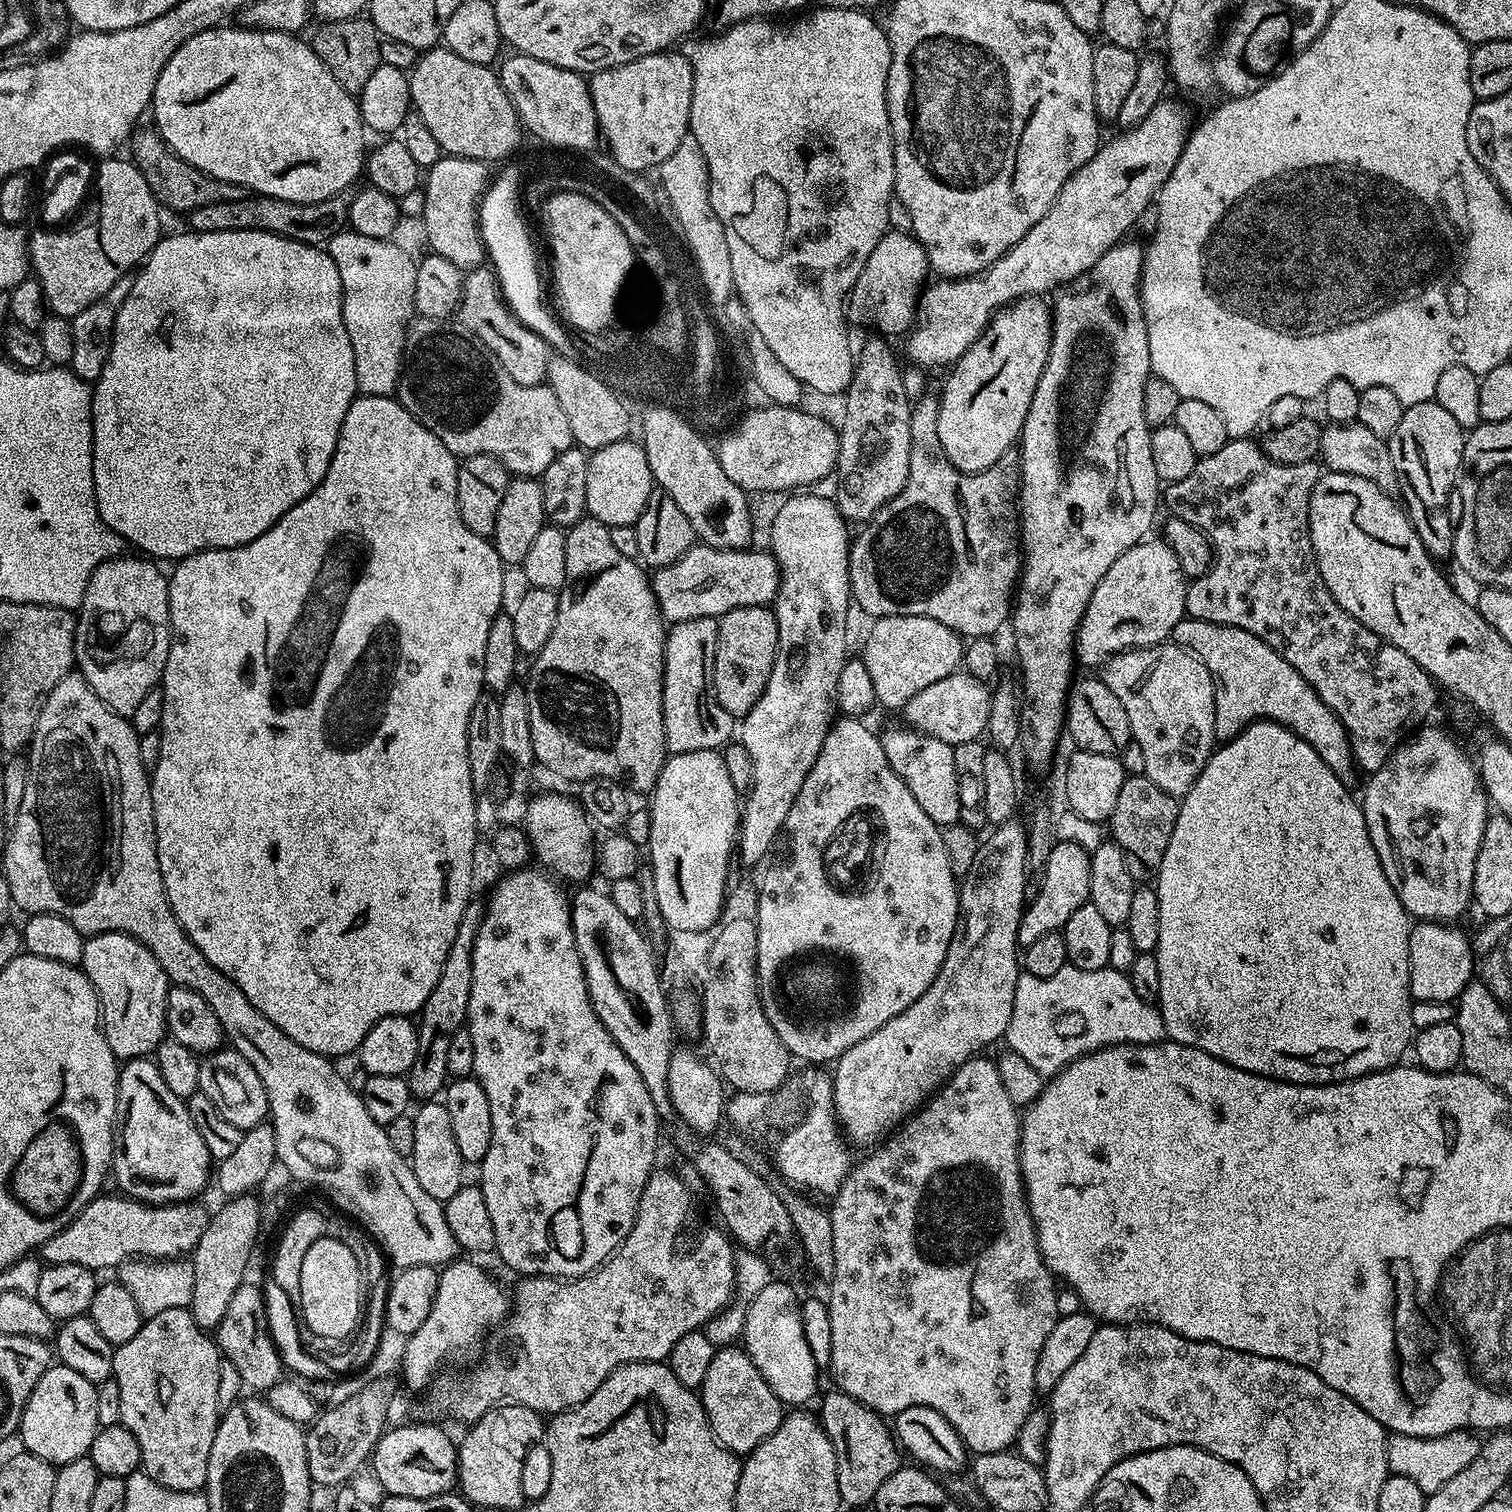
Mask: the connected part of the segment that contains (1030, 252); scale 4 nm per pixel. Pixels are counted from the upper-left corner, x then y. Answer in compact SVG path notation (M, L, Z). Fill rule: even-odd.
M1171 98L1160 101L1142 122L1138 122L1133 128L1123 129L1113 140L1105 139L1100 149L1074 173L1066 182L1050 210L1002 258L998 258L979 276L962 276L958 280L937 279L937 284L929 283L923 289L918 301L918 311L914 321L914 327L907 333L908 356L913 365L925 370L931 368L944 368L956 363L974 346L974 342L983 334L997 312L1003 312L1010 304L1024 299L1025 296L1043 297L1043 292L1055 293L1063 289L1065 284L1078 278L1106 250L1121 243L1124 236L1140 220L1144 211L1149 211L1150 205L1155 201L1160 187L1168 180L1169 174L1174 170L1178 158L1182 154L1184 144L1188 140L1190 123L1188 116L1175 104Z

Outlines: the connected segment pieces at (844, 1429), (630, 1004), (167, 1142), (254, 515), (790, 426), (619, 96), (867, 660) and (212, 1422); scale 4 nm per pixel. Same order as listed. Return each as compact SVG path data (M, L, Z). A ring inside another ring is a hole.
M839 1390L831 1391L825 1394L824 1401L820 1404L818 1419L834 1446L840 1499L852 1508L860 1508L863 1504L871 1505L874 1494L878 1494L878 1486L882 1486L882 1482L886 1482L886 1478L890 1478L894 1470L902 1467L901 1449L893 1429L884 1425L887 1423L880 1413L850 1398L850 1394Z
M580 886L570 900L572 912L572 929L574 942L582 962L584 981L590 994L590 1002L606 1030L618 1042L622 1054L634 1062L634 1070L642 1074L642 1082L646 1082L646 1090L650 1094L650 1102L654 1102L654 1110L661 1121L668 1122L676 1116L674 1106L670 1102L668 1075L670 1074L670 1054L674 1047L672 1032L672 1009L669 997L664 997L664 988L660 985L660 972L656 969L656 956L650 945L644 941L645 933L638 927L637 921L626 918L626 914L618 911L618 906L608 896L607 891L599 892L596 888Z
M151 1059L129 1060L121 1067L110 1171L118 1176L120 1192L143 1204L179 1204L191 1201L199 1197L196 1195L207 1186L208 1175L213 1175L212 1155L206 1150L206 1142L202 1142L202 1134L198 1134L198 1126L194 1126L194 1118L190 1118L187 1103L166 1087L166 1082L162 1082L162 1074L158 1074Z
M230 230L229 232L183 231L178 233L177 236L165 235L152 247L152 251L148 253L142 267L135 273L130 294L126 294L126 298L116 315L116 325L112 335L112 349L106 358L106 366L102 366L102 374L91 385L94 494L96 495L98 514L102 514L102 522L106 522L106 526L110 526L110 530L114 530L119 534L131 547L133 544L134 547L141 548L144 551L141 553L145 557L155 558L157 561L172 560L171 562L185 560L186 557L192 556L196 552L204 552L208 548L237 548L243 544L248 544L254 538L261 536L266 530L270 530L270 526L278 523L294 505L302 502L302 498L309 496L320 485L326 470L330 466L332 455L338 442L338 434L342 430L342 422L350 410L352 401L358 395L356 371L354 370L354 346L350 346L350 334L346 334L344 315L340 309L342 297L340 295L338 266L334 266L334 258L330 258L327 250L314 244L303 244L273 232L255 232L254 230Z
M768 403L762 408L745 411L745 416L721 438L715 445L718 462L722 462L722 470L726 470L726 478L734 482L734 486L744 489L749 494L755 492L784 492L804 490L807 484L816 484L833 475L840 438L835 427L827 424L821 417L815 417L804 411L803 407L788 407Z
M665 50L663 52L655 52L649 56L638 58L634 62L626 62L620 64L617 68L604 68L600 72L593 72L590 76L590 83L588 92L592 95L592 102L594 104L594 114L596 115L596 126L599 135L608 143L607 151L610 153L613 160L618 166L624 167L628 171L637 173L647 173L648 168L655 169L657 166L664 163L666 158L670 158L670 154L674 154L674 150L678 150L678 146L682 142L682 138L689 135L690 129L688 126L688 119L690 118L690 98L694 90L694 78L692 77L692 62L687 55L684 56L677 50Z
M881 616L873 624L876 625L869 630L868 637L864 640L862 659L874 685L877 705L879 705L881 709L883 707L896 708L896 710L903 709L904 704L910 702L910 698L914 698L914 694L918 694L918 690L926 690L926 686L930 686L933 682L938 682L941 678L946 678L951 672L957 671L957 669L961 667L964 659L965 641L954 630L950 630L950 626L942 626L942 622L934 622L934 618L926 618L925 616Z
M187 1307L178 1309L168 1309L160 1314L145 1319L143 1326L130 1338L130 1342L119 1345L114 1351L114 1366L112 1367L112 1379L118 1382L118 1395L121 1396L120 1403L120 1423L128 1428L134 1438L138 1438L140 1447L140 1468L154 1482L166 1486L170 1490L179 1492L199 1492L208 1483L208 1459L210 1458L210 1446L214 1446L214 1434L220 1424L222 1410L218 1406L218 1378L220 1377L220 1361L222 1353L213 1337L205 1329L198 1326L198 1322L192 1317L191 1311Z

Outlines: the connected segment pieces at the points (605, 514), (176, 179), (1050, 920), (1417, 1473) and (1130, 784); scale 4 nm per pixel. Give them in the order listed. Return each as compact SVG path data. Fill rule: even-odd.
M625 438L614 442L605 448L595 449L588 457L588 510L587 515L594 520L602 520L609 528L626 526L634 522L642 514L644 501L654 490L654 481L650 466L644 463L643 447L631 444L631 439Z
M137 131L130 140L130 145L132 144L131 159L146 178L157 201L165 209L173 208L176 212L187 214L193 212L195 208L201 208L207 204L213 204L213 202L241 200L246 195L246 189L242 186L225 180L213 180L205 172L198 171L182 158L178 158L170 149L165 148L164 141L158 138L155 131L139 132Z
M1056 840L1050 850L1049 860L1042 869L1042 890L1037 896L1027 901L1024 913L1018 926L1017 945L1023 946L1042 938L1042 934L1050 934L1063 929L1065 922L1078 910L1078 906L1089 903L1090 894L1090 854L1082 850L1082 846L1074 846L1074 842Z
M1465 1430L1451 1432L1434 1438L1418 1438L1417 1436L1388 1436L1388 1471L1397 1476L1414 1478L1424 1493L1437 1492L1459 1474L1466 1470L1474 1458L1480 1453L1481 1437L1475 1431Z
M1128 776L1122 782L1122 791L1118 793L1118 802L1114 805L1114 814L1110 821L1110 840L1122 850L1126 860L1126 870L1138 882L1148 882L1155 877L1162 866L1162 854L1170 846L1170 834L1174 834L1174 822L1180 809L1177 797L1158 790L1148 777Z

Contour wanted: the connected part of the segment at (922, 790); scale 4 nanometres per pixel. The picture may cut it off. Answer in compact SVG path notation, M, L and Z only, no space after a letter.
M899 726L888 728L879 733L882 750L886 754L886 762L902 778L902 782L914 794L918 806L941 826L952 825L960 819L960 803L958 802L958 774L954 774L953 745L942 742L915 728Z

